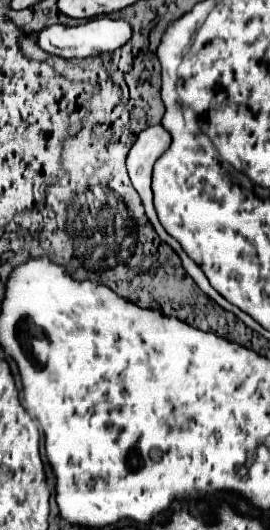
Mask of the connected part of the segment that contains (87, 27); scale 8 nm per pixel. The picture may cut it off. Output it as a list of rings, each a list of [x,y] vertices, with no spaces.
[[[101,17],[101,19],[91,19],[85,25],[77,25],[77,27],[67,27],[67,25],[47,27],[39,33],[39,47],[63,59],[87,59],[87,57],[97,57],[101,53],[119,49],[125,43],[129,43],[131,37],[133,37],[133,29],[127,21]]]

